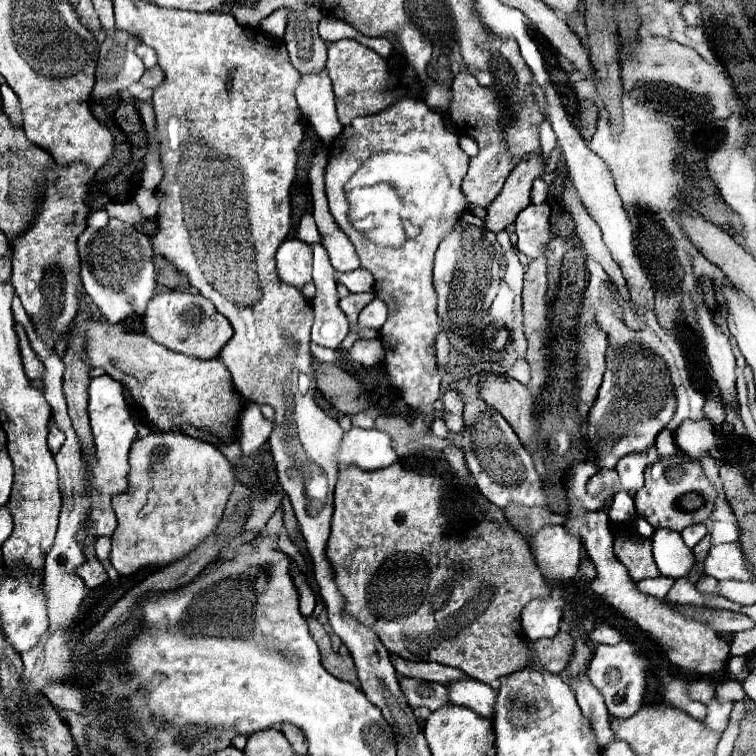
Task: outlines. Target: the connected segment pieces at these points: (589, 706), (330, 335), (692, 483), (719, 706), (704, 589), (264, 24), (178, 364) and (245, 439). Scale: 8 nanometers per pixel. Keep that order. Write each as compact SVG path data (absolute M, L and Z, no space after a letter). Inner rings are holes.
M566 680L566 682L576 692L576 700L582 708L582 714L590 720L598 746L600 748L608 746L614 740L614 732L610 728L610 714L604 704L604 698L592 684L588 684L584 680Z
M314 244L314 284L316 296L312 300L316 320L312 326L312 342L324 348L338 348L348 334L348 318L338 306L334 268L322 244Z
M674 454L660 460L646 468L646 484L640 492L634 496L636 512L638 516L646 518L654 528L670 528L676 532L682 532L686 526L692 524L704 524L712 518L712 512L716 508L716 490L712 482L706 478L700 460L692 460L686 454ZM686 496L688 496L688 508L686 508Z
M716 696L706 704L706 708L708 708L708 712L706 712L706 716L702 718L702 722L704 722L704 726L708 728L708 730L712 730L712 732L718 732L718 734L722 734L724 730L726 730L726 726L728 726L728 722L730 722L730 714L732 714L732 708L734 708L734 702L726 702L726 700L718 700Z
M703 575L696 583L697 588L703 594L710 594L710 596L720 596L718 594L718 580L712 576Z
M272 12L261 22L260 29L272 38L282 38L284 36L284 18L286 18L286 12Z
M88 320L84 340L82 360L92 368L102 368L108 376L122 382L158 430L168 432L180 428L182 424L192 424L224 440L234 434L234 422L242 400L234 392L230 372L224 368L220 358L200 360L176 354L156 344L146 334L126 332L122 324L102 324L94 320Z
M246 404L242 416L240 416L240 436L238 442L242 446L242 452L250 456L254 450L258 450L262 444L266 444L274 428L273 422L263 422L263 415L258 404Z

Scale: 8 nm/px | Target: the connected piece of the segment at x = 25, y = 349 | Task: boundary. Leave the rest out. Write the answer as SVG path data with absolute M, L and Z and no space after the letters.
M16 324L16 334L20 338L20 354L22 354L22 364L24 364L24 370L26 370L26 376L30 380L40 380L42 378L42 372L44 372L44 366L40 362L40 358L34 354L28 338L26 338L26 332L20 324Z

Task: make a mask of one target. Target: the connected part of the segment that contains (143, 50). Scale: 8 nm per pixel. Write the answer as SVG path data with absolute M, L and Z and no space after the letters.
M140 44L140 46L136 48L136 54L144 60L146 68L152 68L152 66L158 64L158 60L156 60L156 52L154 52L150 46L146 46L146 44Z

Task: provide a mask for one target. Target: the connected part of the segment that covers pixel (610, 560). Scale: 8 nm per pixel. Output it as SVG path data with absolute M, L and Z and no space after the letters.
M568 498L568 516L570 520L566 522L566 528L572 534L578 534L582 538L582 544L596 564L598 576L592 580L592 590L600 594L610 606L614 606L618 612L622 612L626 618L634 620L644 632L648 632L658 644L662 644L664 652L668 654L670 662L692 672L700 672L706 676L712 676L724 668L724 662L730 654L730 646L726 642L718 642L716 632L702 620L696 620L694 616L682 614L678 604L668 602L666 598L654 598L650 594L644 594L638 590L636 582L628 576L628 570L620 560L614 556L614 534L610 530L608 508L603 508L595 512L584 512L580 510L578 502Z

